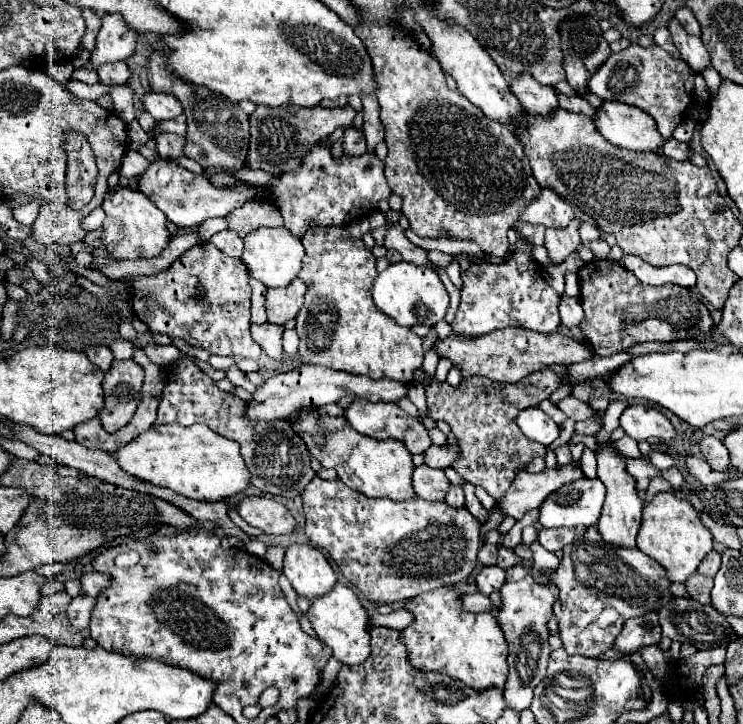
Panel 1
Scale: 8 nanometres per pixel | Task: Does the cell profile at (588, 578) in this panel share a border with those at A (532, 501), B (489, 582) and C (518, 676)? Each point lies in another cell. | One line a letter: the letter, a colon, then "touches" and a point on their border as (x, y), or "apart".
A: apart
B: apart
C: touches (557, 596)

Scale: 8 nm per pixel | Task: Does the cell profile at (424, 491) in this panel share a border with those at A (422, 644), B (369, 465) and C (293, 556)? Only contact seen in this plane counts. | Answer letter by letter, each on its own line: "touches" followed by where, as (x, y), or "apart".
A: apart
B: touches (411, 482)
C: apart

